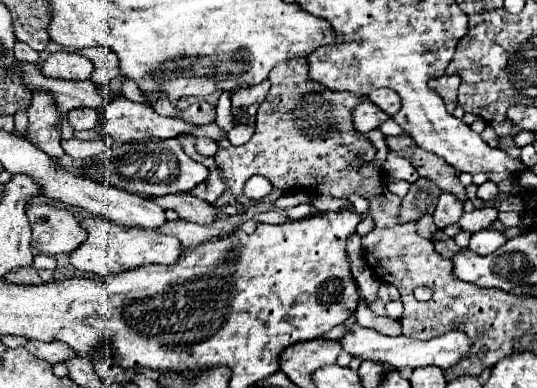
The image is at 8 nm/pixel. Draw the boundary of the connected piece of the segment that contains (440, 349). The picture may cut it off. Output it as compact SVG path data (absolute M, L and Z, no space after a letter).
M352 324L346 328L346 334L340 338L340 344L342 348L352 356L352 358L358 358L358 360L372 360L372 362L378 362L378 364L384 364L384 366L394 366L394 368L400 368L400 370L414 370L414 368L420 368L420 366L440 366L442 370L450 368L450 366L456 366L460 356L466 356L470 352L470 338L466 334L460 334L460 330L454 330L450 334L444 334L444 336L438 336L438 338L432 338L432 340L426 340L426 342L418 342L414 338L408 338L408 336L384 336L376 330L370 330L370 328L364 328L360 324Z

